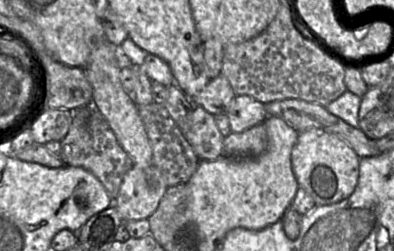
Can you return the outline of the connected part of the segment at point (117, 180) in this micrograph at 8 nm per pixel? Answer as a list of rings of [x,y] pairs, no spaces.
[[[93,106],[73,111],[73,119],[65,138],[61,140],[61,157],[65,165],[82,167],[95,175],[104,185],[108,195],[115,200],[124,175],[134,163],[122,148],[105,117]]]

